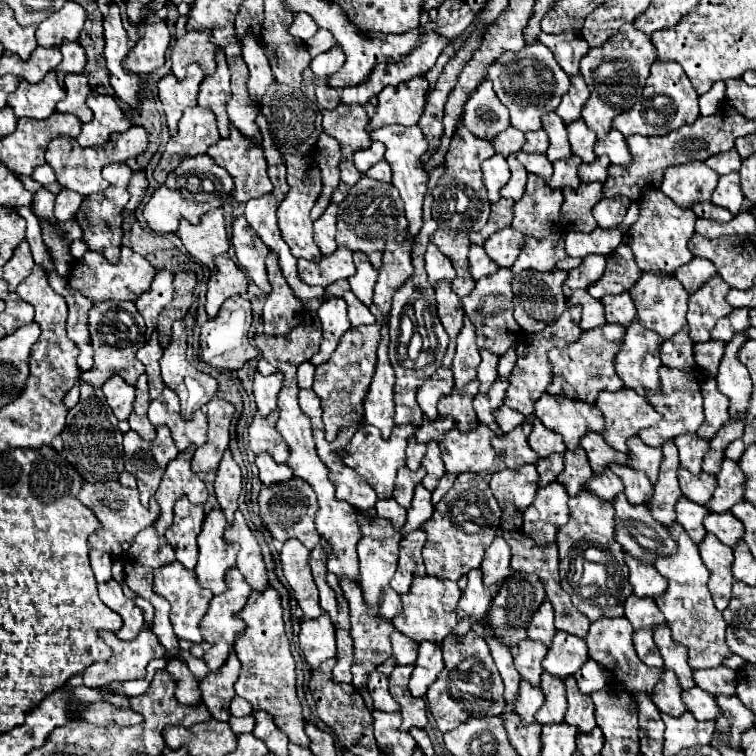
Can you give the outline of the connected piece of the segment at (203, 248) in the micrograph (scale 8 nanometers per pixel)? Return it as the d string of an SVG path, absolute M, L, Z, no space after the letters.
M212 209L204 213L200 225L190 225L188 221L180 221L178 233L186 251L206 267L214 267L214 259L226 253L230 247L222 209Z

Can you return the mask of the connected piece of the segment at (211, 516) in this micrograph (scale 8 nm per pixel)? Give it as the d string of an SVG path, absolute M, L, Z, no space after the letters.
M214 509L206 515L204 527L198 535L200 557L194 567L196 581L200 587L210 589L214 595L226 591L226 571L236 565L238 545L224 543L222 535L226 529L226 519L220 509Z

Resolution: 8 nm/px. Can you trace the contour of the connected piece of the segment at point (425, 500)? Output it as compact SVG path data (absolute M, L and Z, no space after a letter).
M416 485L416 493L414 493L414 499L412 499L412 505L408 509L408 519L406 519L406 525L402 527L402 535L422 527L422 521L428 521L430 513L434 511L434 505L432 505L432 493L424 487L424 485Z

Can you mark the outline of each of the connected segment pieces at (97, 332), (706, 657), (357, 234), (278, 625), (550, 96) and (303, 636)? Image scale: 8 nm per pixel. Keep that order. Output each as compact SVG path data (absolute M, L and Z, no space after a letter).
M130 301L94 303L88 313L88 329L94 347L94 365L90 371L80 375L80 381L98 389L106 379L120 375L128 385L136 385L138 377L144 373L144 365L136 359L136 351L146 343L146 327L136 305Z
M676 521L668 527L670 537L676 541L676 551L668 557L658 557L654 561L654 567L658 573L662 573L668 579L668 589L654 597L658 609L664 613L666 623L672 631L672 639L688 649L688 663L692 669L708 669L718 667L724 657L732 655L730 649L726 649L724 631L726 621L722 613L714 607L714 601L710 597L710 591L706 587L710 579L708 567L702 563L696 543L688 537L688 533L678 525Z
M366 175L358 179L358 183L350 189L350 193L340 203L338 209L340 211L338 211L336 243L352 251L364 251L376 269L382 265L382 253L386 245L394 241L398 235L402 235L408 227L408 221L404 215L404 203L400 199L398 189L392 183L376 181Z
M266 587L266 591L262 593L256 593L252 591L250 597L248 597L248 603L246 607L238 613L238 619L246 621L246 633L238 639L238 659L242 663L242 669L240 669L240 677L236 681L236 695L248 699L254 707L254 711L266 711L274 717L274 723L288 735L288 739L294 743L294 745L300 745L300 747L308 747L308 735L304 731L304 715L302 715L302 705L296 697L296 663L294 663L294 657L290 653L290 643L288 643L288 637L284 633L284 621L282 621L282 605L280 605L280 595L276 589L272 587Z
M538 41L532 45L526 45L516 53L504 53L490 67L488 79L492 79L498 99L510 111L510 125L524 133L542 129L542 115L554 111L554 107L560 105L560 99L570 85L570 77L556 63L552 51Z
M326 613L318 619L308 619L302 623L300 629L300 649L304 651L306 661L310 667L318 667L322 661L336 657L336 639L334 639L334 625Z

